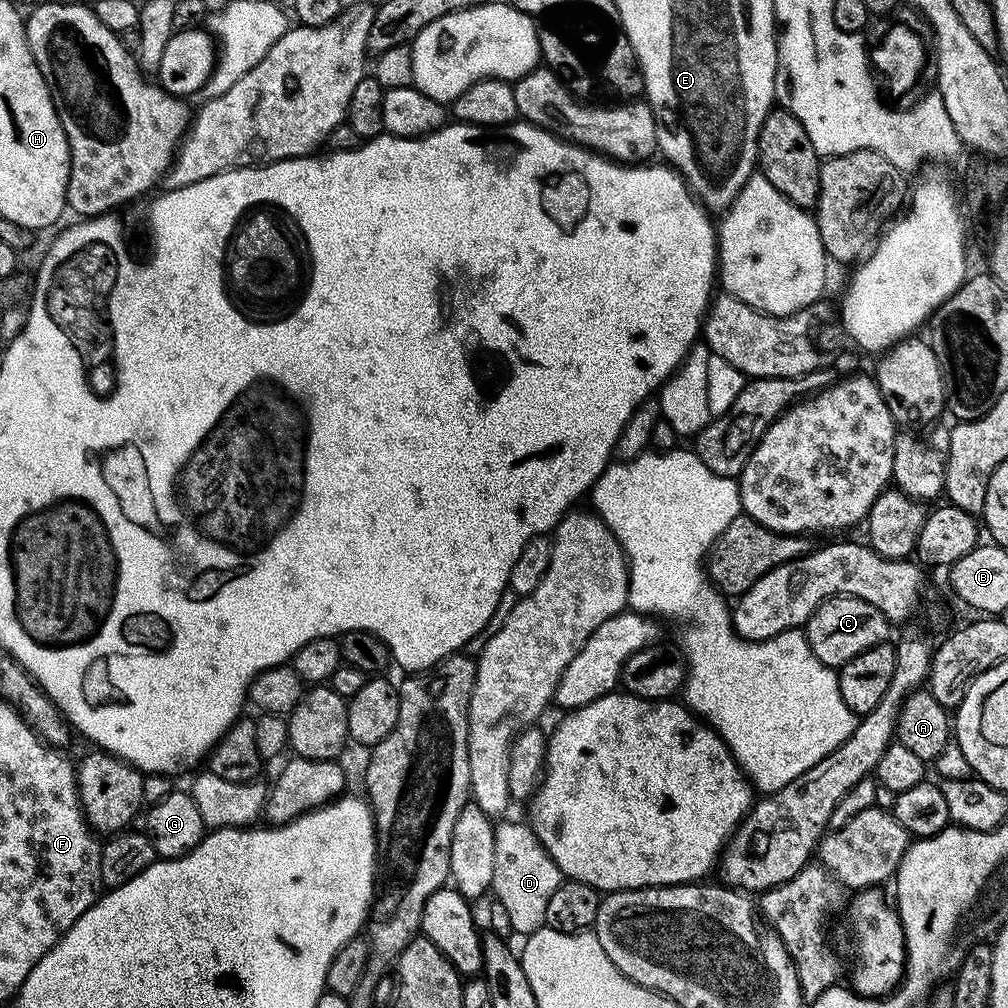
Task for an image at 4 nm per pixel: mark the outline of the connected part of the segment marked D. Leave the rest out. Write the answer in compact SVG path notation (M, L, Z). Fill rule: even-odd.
M499 821L494 828L494 878L491 891L510 914L513 933L529 936L545 925L547 903L562 882L562 873L538 842L529 823L506 821Z

